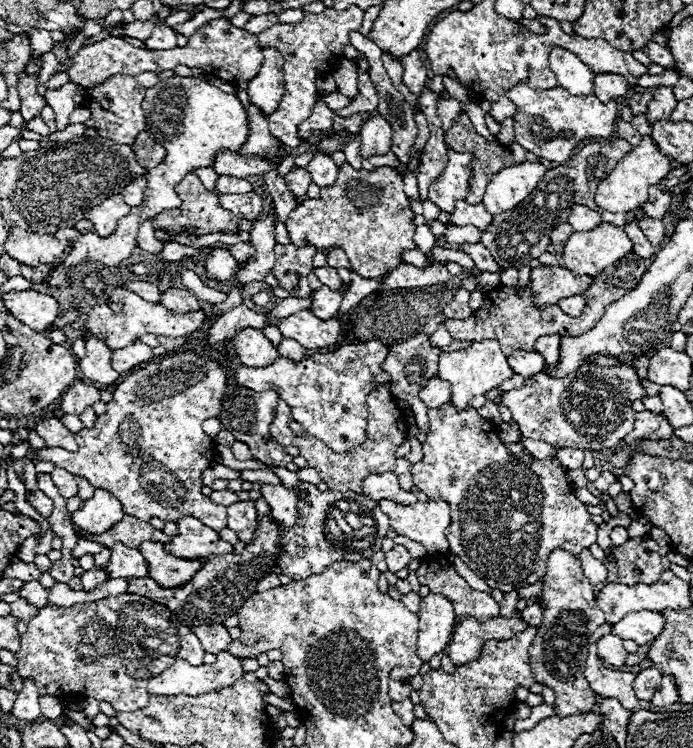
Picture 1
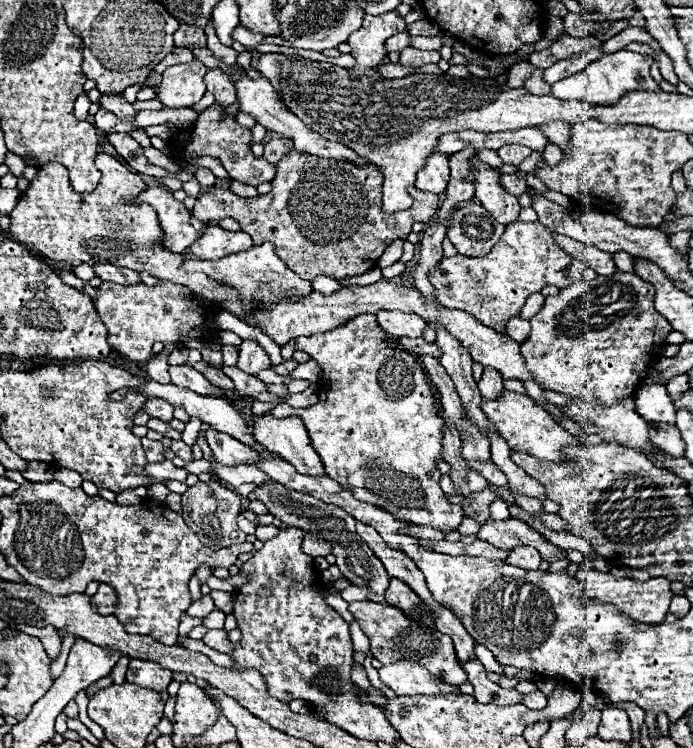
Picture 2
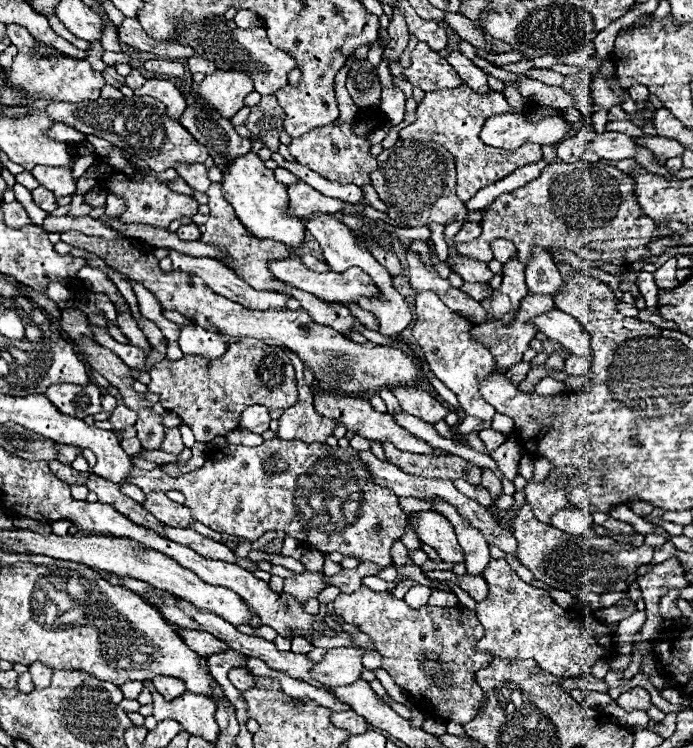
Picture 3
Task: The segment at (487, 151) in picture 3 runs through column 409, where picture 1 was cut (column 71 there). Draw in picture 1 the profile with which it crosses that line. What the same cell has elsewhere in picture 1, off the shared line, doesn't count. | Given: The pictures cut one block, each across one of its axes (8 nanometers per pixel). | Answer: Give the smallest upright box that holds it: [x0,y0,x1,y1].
[50,124,86,142]

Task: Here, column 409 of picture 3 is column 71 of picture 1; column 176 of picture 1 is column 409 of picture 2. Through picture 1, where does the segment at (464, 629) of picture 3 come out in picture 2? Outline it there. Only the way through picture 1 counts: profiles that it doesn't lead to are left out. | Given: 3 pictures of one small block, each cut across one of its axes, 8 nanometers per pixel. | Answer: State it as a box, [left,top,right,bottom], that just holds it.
[350,602,466,686]

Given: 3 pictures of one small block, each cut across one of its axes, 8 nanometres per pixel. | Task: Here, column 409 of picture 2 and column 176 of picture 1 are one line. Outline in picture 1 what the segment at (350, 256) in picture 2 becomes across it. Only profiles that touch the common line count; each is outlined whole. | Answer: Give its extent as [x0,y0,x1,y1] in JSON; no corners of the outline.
[152,170,240,236]

